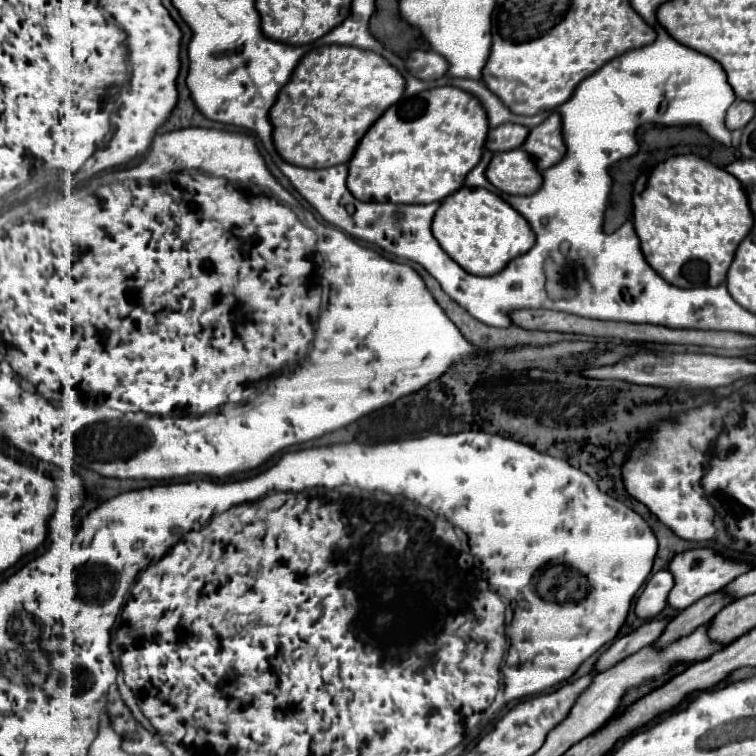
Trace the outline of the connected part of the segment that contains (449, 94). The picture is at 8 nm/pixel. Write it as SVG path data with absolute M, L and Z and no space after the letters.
M442 86L442 88L430 88L424 90L412 98L402 98L400 102L396 102L394 106L390 106L386 110L386 114L382 114L382 118L378 118L378 122L374 122L372 130L366 132L366 136L362 138L362 142L358 144L348 168L348 188L350 192L358 198L358 200L366 200L366 202L396 202L396 204L430 204L430 202L438 202L446 196L450 196L454 190L460 190L464 186L464 180L468 176L470 170L474 170L474 166L480 162L482 152L484 152L484 144L486 144L486 134L488 134L488 122L486 122L486 112L482 108L482 104L478 102L478 98L474 98L470 92L458 90L454 86Z

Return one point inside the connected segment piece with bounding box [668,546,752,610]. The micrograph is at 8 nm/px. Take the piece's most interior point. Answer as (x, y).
(701, 571)

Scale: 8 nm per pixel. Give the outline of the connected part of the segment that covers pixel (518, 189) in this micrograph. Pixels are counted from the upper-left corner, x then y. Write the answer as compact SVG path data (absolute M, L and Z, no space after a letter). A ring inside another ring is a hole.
M524 148L494 154L486 178L506 194L534 194L542 186L542 174Z

